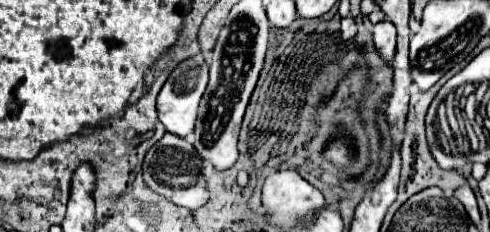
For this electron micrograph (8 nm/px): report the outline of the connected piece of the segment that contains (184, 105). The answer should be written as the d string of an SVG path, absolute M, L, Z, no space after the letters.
M196 54L196 56L188 58L186 62L180 62L174 68L170 78L162 86L162 90L158 94L158 102L156 102L158 118L166 126L168 132L172 132L176 136L186 136L188 132L194 130L196 108L198 108L198 102L206 90L206 84L208 84L208 66L206 66L202 54Z

